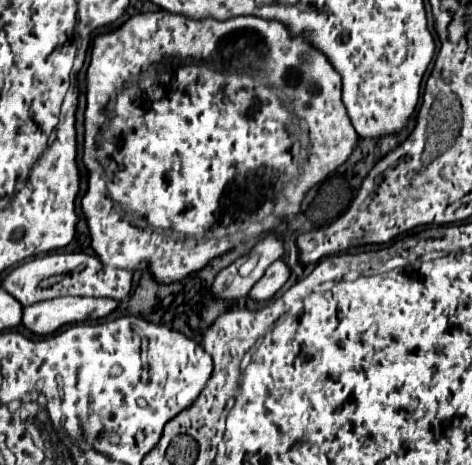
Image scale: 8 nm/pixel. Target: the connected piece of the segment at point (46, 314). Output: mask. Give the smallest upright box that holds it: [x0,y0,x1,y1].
[23,298,119,334]

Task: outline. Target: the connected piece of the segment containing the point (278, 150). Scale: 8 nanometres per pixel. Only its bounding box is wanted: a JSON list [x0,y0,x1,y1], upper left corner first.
[81,12,357,282]

